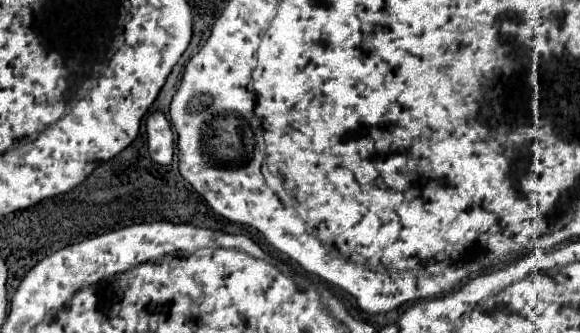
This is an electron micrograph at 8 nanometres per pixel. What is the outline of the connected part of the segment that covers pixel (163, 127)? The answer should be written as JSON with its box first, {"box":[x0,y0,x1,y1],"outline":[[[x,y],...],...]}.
{"box":[147,110,173,164],"outline":[[[157,110],[147,118],[147,136],[149,156],[157,164],[169,164],[173,158],[173,132],[163,112]]]}

